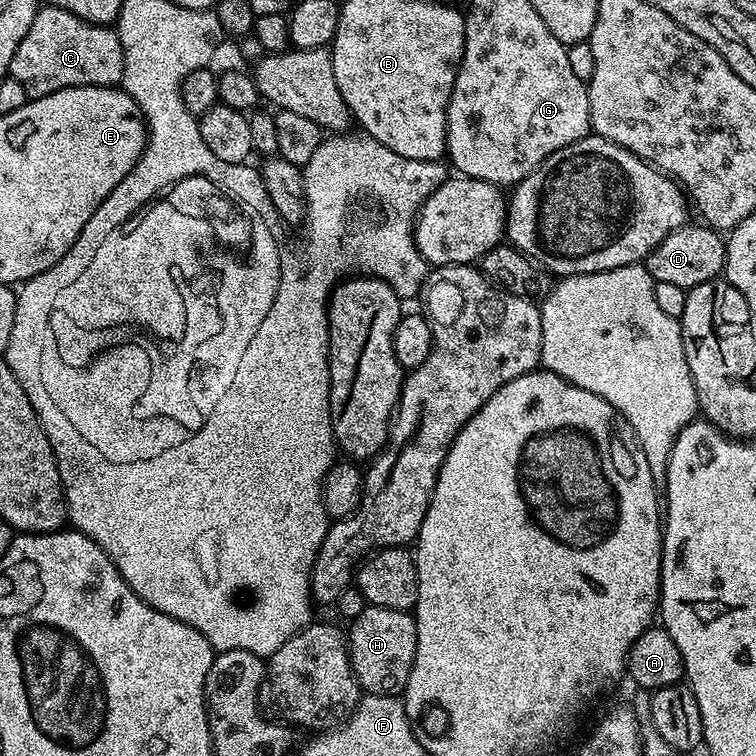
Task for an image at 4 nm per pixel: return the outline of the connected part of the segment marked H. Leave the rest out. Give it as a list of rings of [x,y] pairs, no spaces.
[[[366,606],[362,614],[351,621],[346,632],[348,657],[352,673],[361,689],[368,694],[391,696],[403,693],[410,678],[416,653],[416,618],[411,611],[399,612],[393,608]]]

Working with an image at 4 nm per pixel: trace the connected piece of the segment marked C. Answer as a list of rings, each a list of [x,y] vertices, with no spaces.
[[[41,6],[36,9],[34,22],[30,22],[30,30],[18,42],[14,58],[10,58],[8,75],[18,78],[32,98],[87,84],[115,88],[124,78],[124,47],[115,27],[87,24],[61,8]]]

